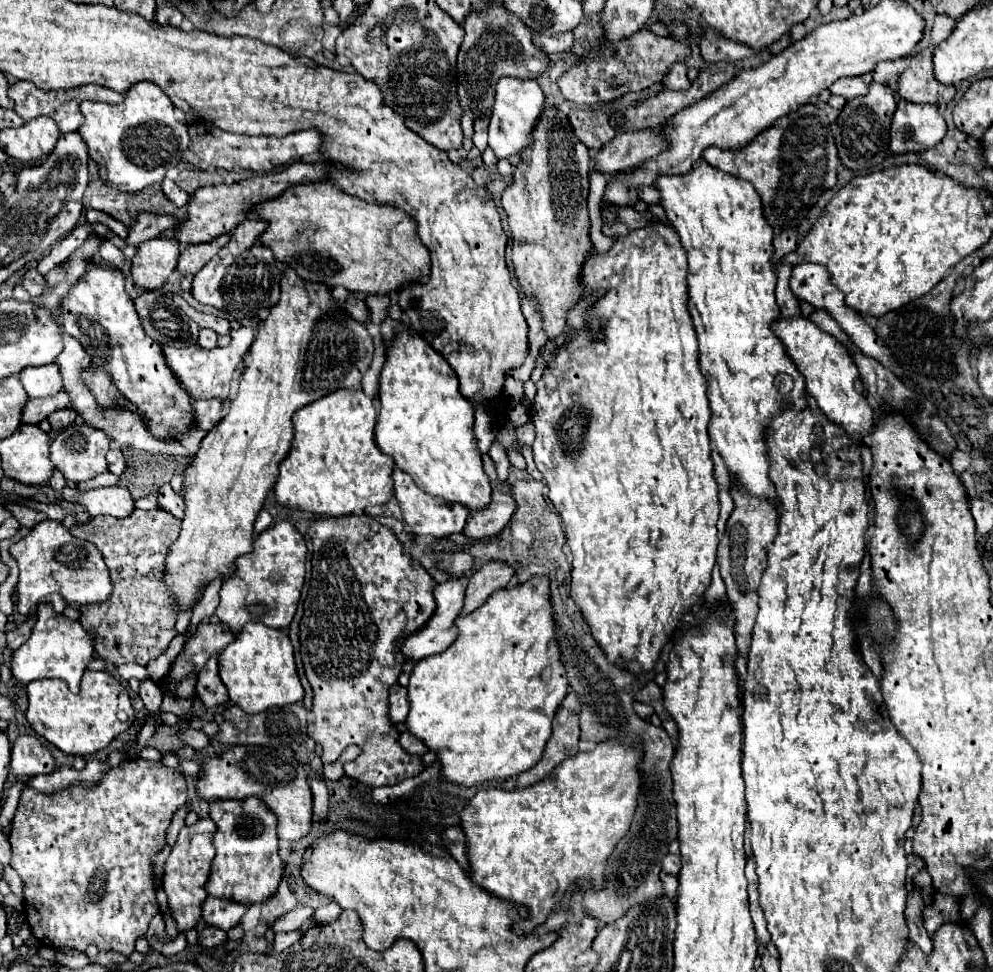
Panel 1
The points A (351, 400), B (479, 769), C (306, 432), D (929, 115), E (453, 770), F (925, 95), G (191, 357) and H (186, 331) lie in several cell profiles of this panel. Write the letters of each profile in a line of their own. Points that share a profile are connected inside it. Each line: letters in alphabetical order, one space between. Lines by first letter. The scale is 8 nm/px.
A C
B E
D
F
G
H

